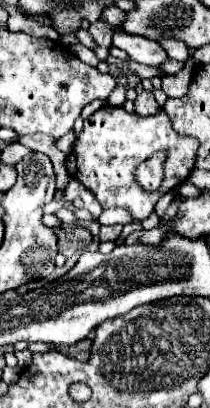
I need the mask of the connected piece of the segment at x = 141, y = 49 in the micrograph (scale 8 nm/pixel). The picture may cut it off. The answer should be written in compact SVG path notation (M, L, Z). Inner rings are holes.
M118 29L114 31L112 45L126 51L130 61L136 61L136 63L142 63L142 65L160 67L168 59L168 55L164 55L164 49L156 41L146 39L146 37L126 35L126 33L118 31Z

